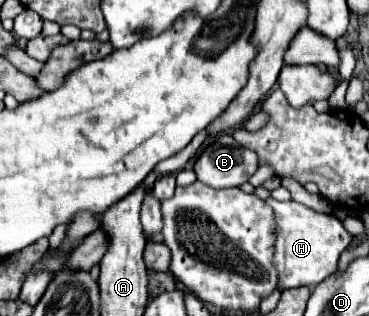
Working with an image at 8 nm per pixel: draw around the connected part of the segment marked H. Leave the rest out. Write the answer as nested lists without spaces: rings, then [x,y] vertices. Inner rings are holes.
[[[267,199],[265,203],[271,205],[273,217],[275,217],[275,253],[273,253],[273,267],[279,275],[279,287],[291,289],[291,287],[315,287],[325,279],[325,275],[331,275],[337,271],[339,255],[349,247],[353,241],[353,235],[345,231],[341,221],[333,215],[317,213],[297,201],[277,201]]]

